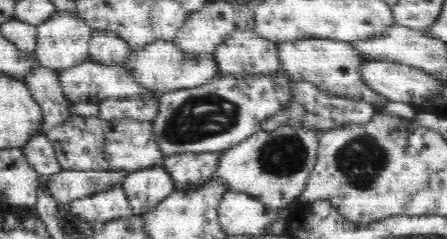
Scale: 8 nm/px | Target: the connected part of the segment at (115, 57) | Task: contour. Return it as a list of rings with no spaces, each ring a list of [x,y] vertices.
[[[95,30],[91,35],[88,57],[94,62],[123,66],[131,53],[130,46],[111,31]]]

